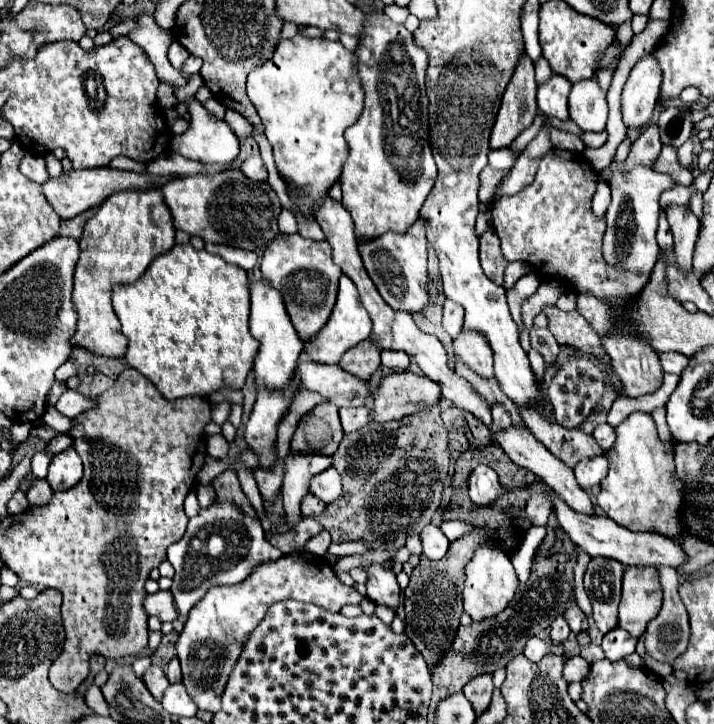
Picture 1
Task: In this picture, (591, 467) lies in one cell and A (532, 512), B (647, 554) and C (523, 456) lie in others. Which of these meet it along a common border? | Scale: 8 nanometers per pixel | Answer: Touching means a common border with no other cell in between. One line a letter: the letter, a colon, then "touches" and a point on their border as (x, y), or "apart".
A: apart
B: apart
C: touches (577, 481)

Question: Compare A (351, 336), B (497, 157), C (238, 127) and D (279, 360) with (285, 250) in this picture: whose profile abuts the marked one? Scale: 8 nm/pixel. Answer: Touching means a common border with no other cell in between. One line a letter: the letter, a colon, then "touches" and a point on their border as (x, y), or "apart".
A: touches (331, 311)
B: apart
C: apart
D: touches (285, 309)

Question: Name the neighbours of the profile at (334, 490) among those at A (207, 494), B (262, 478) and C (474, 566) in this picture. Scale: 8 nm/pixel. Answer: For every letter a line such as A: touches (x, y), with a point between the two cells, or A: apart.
A: apart
B: apart
C: apart

